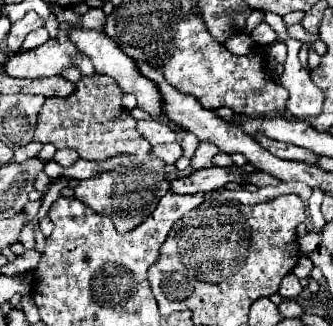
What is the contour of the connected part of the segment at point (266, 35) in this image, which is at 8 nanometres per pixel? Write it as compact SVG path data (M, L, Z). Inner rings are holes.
M260 23L252 33L252 37L256 37L256 43L258 45L266 45L266 43L274 43L276 41L276 31L268 25L268 23Z

